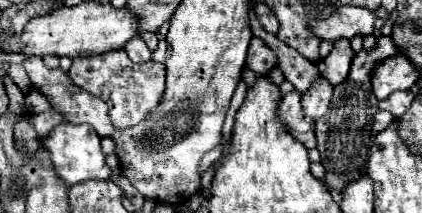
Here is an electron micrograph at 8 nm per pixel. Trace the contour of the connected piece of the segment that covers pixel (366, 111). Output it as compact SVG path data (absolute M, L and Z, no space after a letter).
M378 37L376 47L366 51L362 49L360 53L354 55L352 59L352 67L350 67L350 75L348 81L340 83L338 87L334 87L334 95L330 99L330 109L328 113L316 121L316 149L320 151L322 157L322 165L326 169L324 175L324 185L326 189L336 189L336 191L344 191L348 183L360 179L362 167L366 165L368 153L370 153L370 135L372 135L372 125L374 125L374 115L378 113L378 99L372 91L372 73L376 69L376 65L380 63L380 59L386 59L390 55L396 55L396 41L392 37Z

